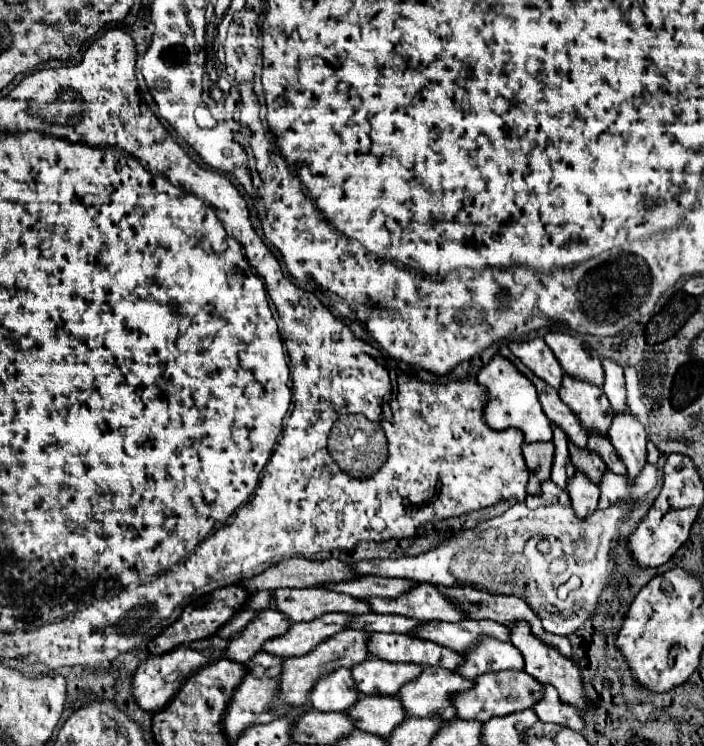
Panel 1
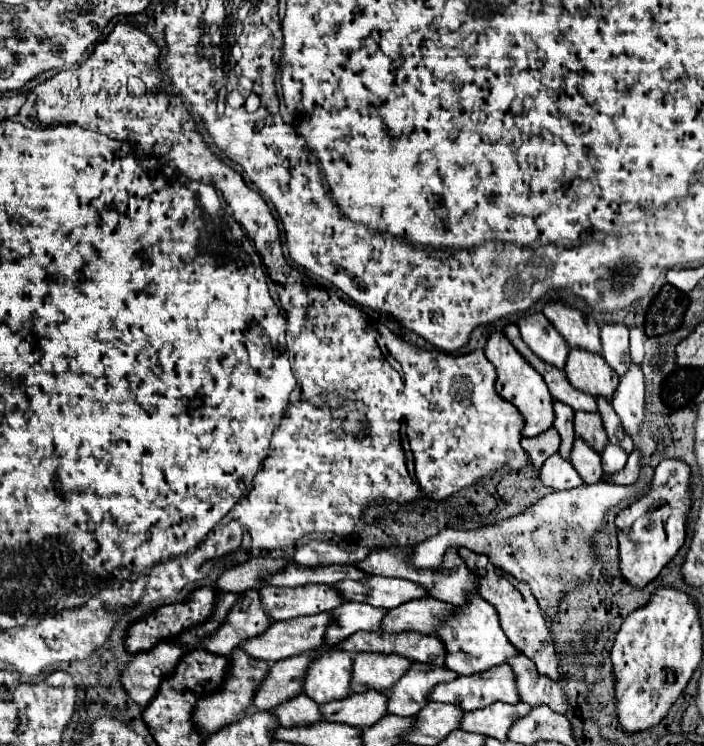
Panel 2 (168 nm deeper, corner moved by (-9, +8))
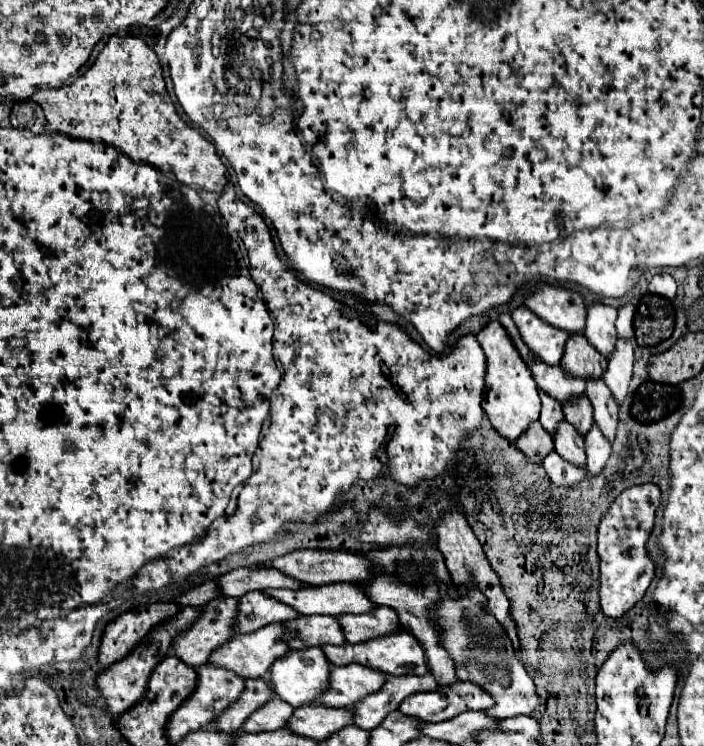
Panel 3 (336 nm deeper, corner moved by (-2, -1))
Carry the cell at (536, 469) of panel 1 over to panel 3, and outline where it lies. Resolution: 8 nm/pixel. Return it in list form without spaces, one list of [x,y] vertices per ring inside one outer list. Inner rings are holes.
[[[533,422],[533,426],[529,426],[529,430],[515,442],[515,446],[533,462],[543,462],[545,454],[553,452],[553,438],[549,432],[543,430],[543,426],[539,422]]]

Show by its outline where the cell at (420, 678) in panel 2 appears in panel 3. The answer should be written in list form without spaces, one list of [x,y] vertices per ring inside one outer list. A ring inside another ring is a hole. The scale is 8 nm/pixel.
[[[427,672],[425,676],[391,676],[385,680],[383,688],[353,706],[357,714],[355,726],[363,730],[375,730],[381,726],[385,716],[399,708],[399,704],[417,692],[431,692],[437,690],[435,678]]]

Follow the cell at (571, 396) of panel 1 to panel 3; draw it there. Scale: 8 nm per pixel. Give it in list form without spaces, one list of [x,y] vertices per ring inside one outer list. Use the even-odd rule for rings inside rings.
[[[583,334],[577,338],[569,338],[565,346],[565,354],[561,358],[561,368],[569,376],[577,376],[583,380],[599,380],[607,370],[607,360],[589,346]]]

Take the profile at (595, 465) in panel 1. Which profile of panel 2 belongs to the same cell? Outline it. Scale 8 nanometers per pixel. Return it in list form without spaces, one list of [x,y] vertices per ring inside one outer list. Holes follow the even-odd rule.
[[[598,411],[596,413],[576,413],[574,429],[576,429],[578,437],[582,437],[598,453],[602,453],[602,449],[608,443],[608,435],[606,435],[606,431],[602,427],[602,417],[600,417]]]

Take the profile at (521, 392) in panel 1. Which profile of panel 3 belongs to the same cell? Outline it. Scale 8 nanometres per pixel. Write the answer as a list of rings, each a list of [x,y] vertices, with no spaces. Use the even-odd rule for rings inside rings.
[[[489,322],[479,334],[477,340],[487,356],[487,376],[485,376],[485,390],[483,390],[483,410],[489,416],[493,428],[505,436],[509,442],[515,442],[533,422],[539,420],[541,400],[537,384],[529,374],[527,366],[521,362],[517,350],[513,350],[513,342],[505,330],[501,330],[499,322]]]

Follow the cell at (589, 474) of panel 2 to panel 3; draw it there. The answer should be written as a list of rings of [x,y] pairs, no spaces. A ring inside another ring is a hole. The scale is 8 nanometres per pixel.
[[[561,422],[553,440],[555,440],[555,452],[561,458],[565,458],[567,462],[573,462],[577,466],[585,466],[585,462],[587,462],[585,442],[583,442],[583,436],[577,434],[577,430],[573,430],[573,426],[569,426],[567,422]]]

